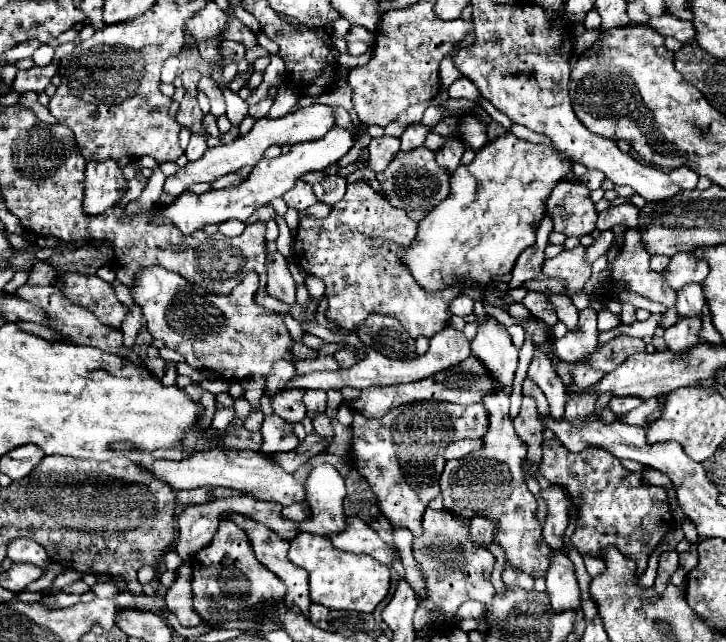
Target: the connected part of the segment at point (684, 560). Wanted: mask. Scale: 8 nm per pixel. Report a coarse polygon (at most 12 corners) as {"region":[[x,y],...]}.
{"region":[[696,546],[680,552],[680,564],[686,572],[696,566]]}

